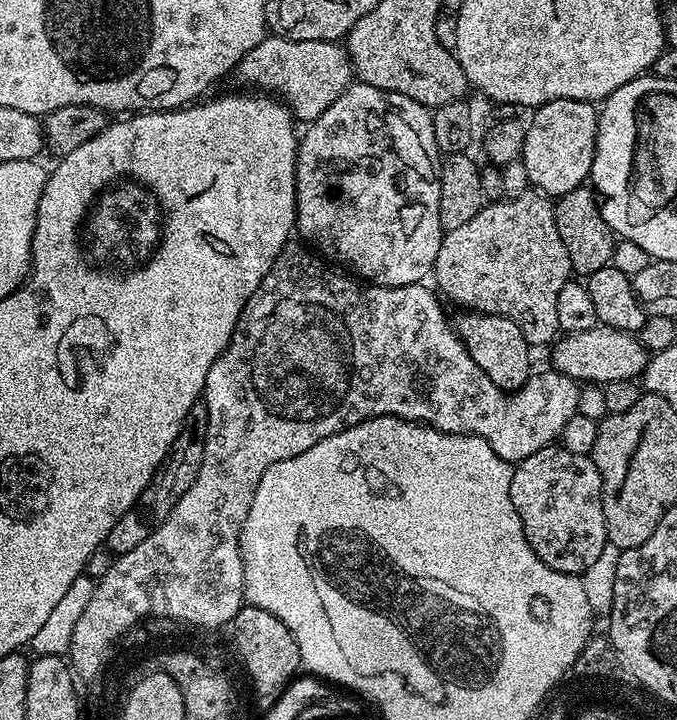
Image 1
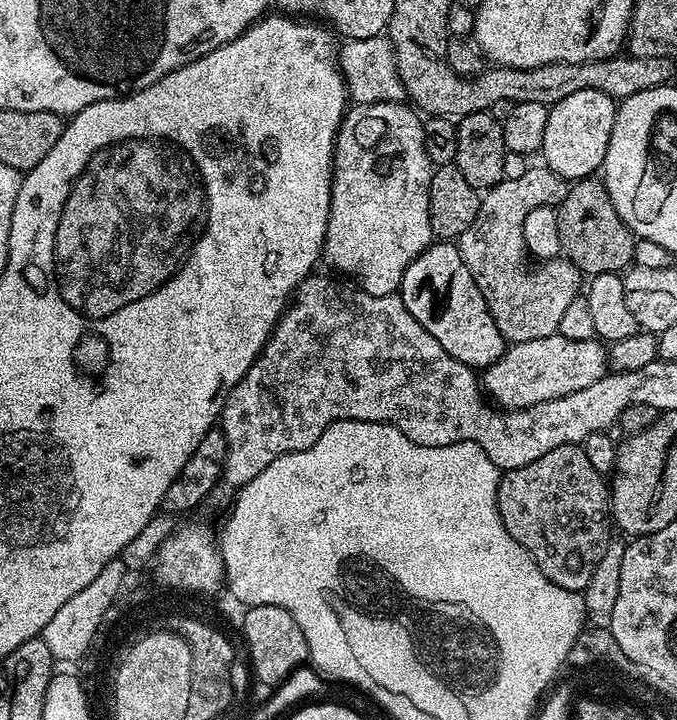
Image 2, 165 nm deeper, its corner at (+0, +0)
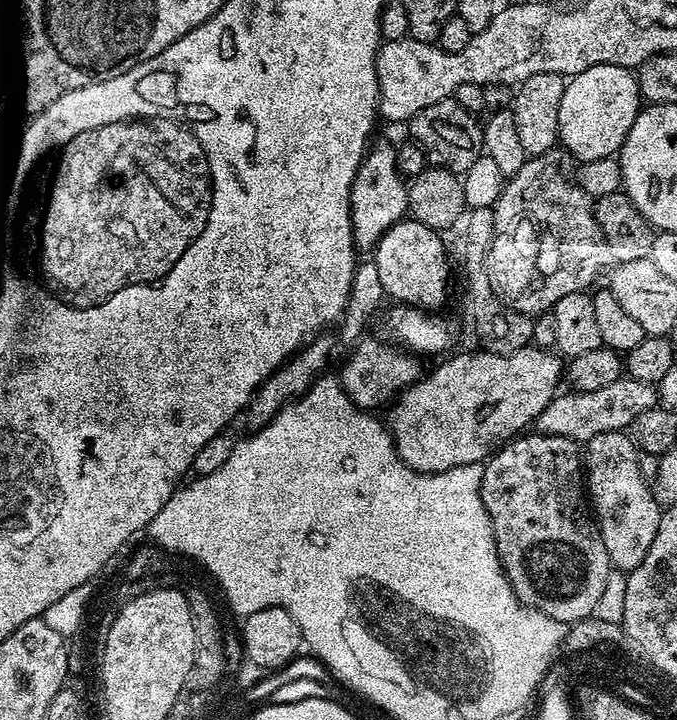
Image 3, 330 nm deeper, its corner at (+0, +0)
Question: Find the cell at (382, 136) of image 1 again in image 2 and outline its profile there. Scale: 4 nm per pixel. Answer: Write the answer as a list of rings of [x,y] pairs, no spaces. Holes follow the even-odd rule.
[[[393,102],[390,104],[357,104],[349,107],[344,114],[344,120],[340,123],[340,129],[336,131],[336,149],[332,152],[332,193],[330,194],[330,214],[328,215],[328,229],[324,239],[323,259],[348,274],[353,283],[363,289],[364,292],[374,297],[393,295],[400,287],[402,276],[410,262],[427,250],[433,243],[434,237],[430,226],[430,182],[434,165],[432,159],[426,154],[426,142],[424,141],[424,120],[407,103]]]

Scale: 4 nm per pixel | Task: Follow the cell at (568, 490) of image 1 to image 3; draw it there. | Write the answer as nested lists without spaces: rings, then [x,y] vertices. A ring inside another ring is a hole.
[[[521,434],[509,440],[488,457],[482,474],[482,502],[490,514],[500,564],[521,604],[573,626],[595,613],[613,567],[586,499],[581,445],[561,436],[528,435]]]

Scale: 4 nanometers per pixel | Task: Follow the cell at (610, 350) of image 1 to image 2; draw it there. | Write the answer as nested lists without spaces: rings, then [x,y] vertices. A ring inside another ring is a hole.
[[[557,334],[505,347],[504,356],[498,358],[498,362],[494,362],[489,368],[483,369],[482,388],[493,405],[504,410],[523,410],[550,398],[574,394],[574,390],[586,390],[586,386],[594,386],[594,382],[607,376],[609,371],[608,350],[599,339],[574,342],[574,338],[562,338]]]

